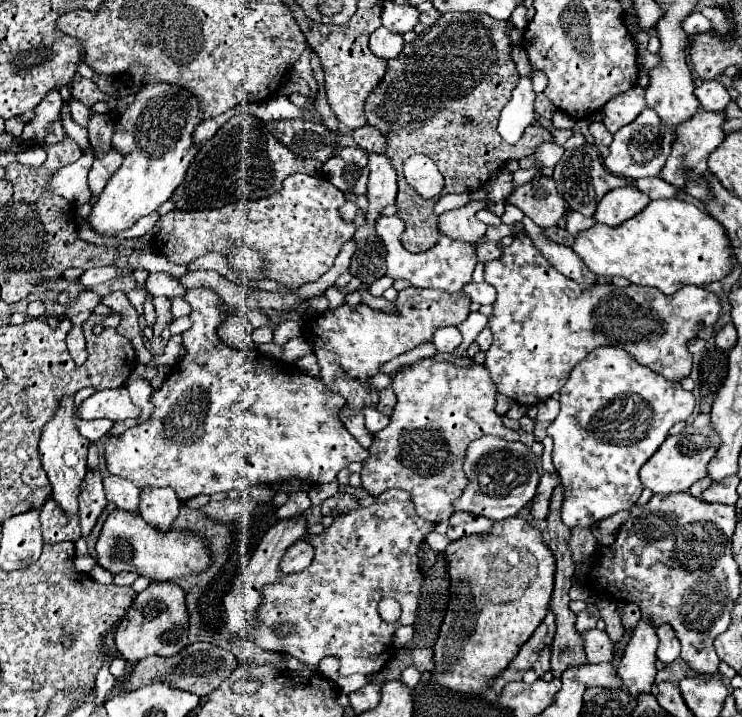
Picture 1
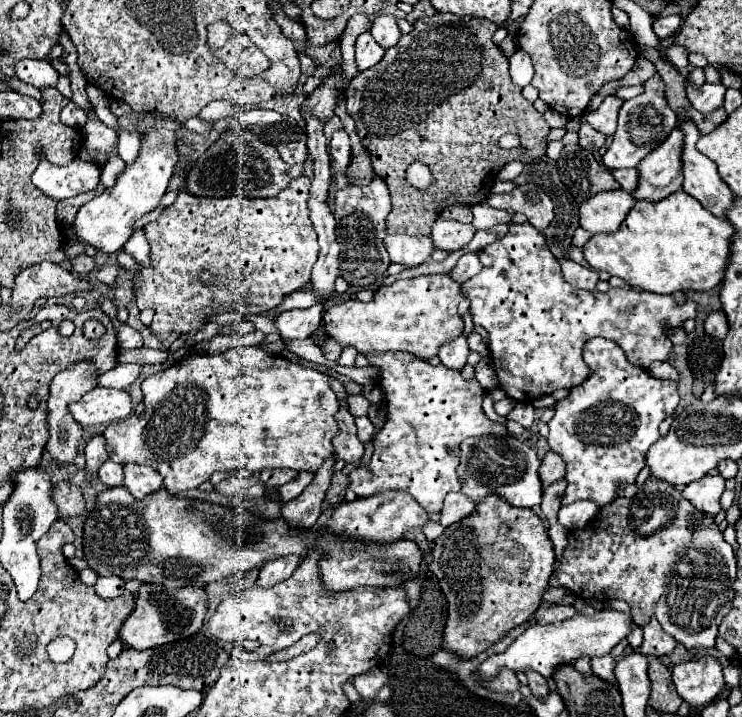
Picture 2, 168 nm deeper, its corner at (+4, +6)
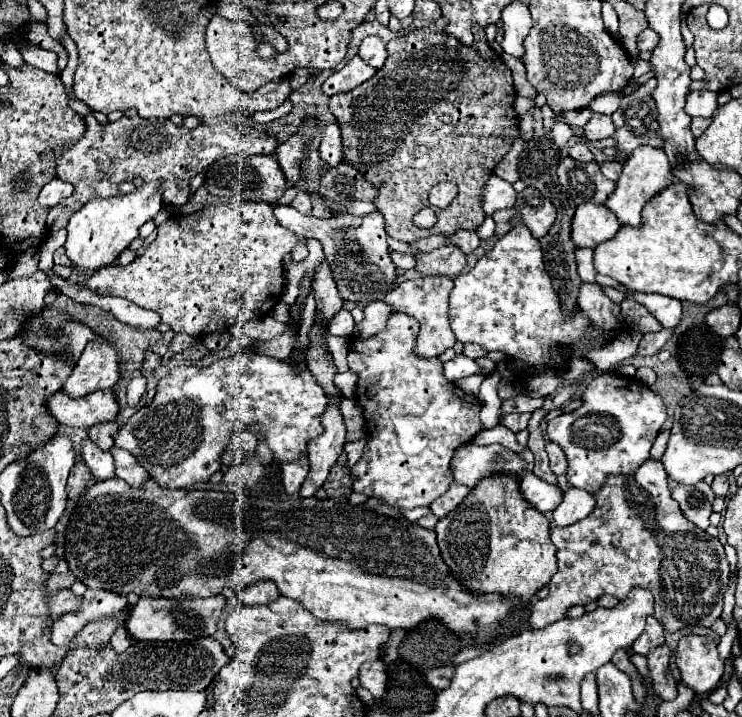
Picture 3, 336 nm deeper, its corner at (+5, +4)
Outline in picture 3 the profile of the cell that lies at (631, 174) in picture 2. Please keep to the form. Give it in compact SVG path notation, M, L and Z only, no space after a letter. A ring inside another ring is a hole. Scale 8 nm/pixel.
M606 161L606 163L600 163L600 171L612 179L612 181L618 181L620 179L620 173L622 173L622 163L618 161Z

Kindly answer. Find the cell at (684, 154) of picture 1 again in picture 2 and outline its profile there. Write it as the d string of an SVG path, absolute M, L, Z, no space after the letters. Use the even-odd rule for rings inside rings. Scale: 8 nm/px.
M675 127L671 135L653 153L649 153L641 165L637 165L639 185L631 193L635 201L657 203L681 189L681 145L683 133L679 127Z

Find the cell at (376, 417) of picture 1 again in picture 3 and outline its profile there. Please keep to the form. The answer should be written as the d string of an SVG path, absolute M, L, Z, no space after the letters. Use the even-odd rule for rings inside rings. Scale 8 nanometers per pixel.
M366 435L360 437L360 439L356 439L356 441L348 441L348 443L344 445L344 453L348 455L348 469L362 457L364 447L366 447Z

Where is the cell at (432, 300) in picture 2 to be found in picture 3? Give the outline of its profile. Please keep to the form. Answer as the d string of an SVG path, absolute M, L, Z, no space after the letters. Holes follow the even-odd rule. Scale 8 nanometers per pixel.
M426 275L426 277L402 281L392 291L388 291L388 295L384 295L384 303L388 303L394 313L406 313L418 321L420 331L418 331L416 347L414 347L418 357L424 357L424 359L438 357L446 349L454 347L454 343L456 343L454 331L448 321L448 295L450 295L452 287L454 287L454 281L450 277Z

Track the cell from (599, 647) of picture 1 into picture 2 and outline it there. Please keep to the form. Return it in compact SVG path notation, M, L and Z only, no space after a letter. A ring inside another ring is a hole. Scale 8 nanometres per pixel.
M605 655L605 657L595 657L591 659L591 667L593 667L593 675L599 677L599 679L605 679L607 683L615 685L615 675L613 675L613 667L615 667L615 659L611 655Z

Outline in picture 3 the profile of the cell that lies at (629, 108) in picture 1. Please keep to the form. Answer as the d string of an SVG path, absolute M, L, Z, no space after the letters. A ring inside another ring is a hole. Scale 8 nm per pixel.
M594 113L594 115L590 117L590 121L584 125L584 135L586 135L586 139L590 139L590 141L612 137L612 135L614 135L612 117L610 117L610 115L602 115L602 113Z

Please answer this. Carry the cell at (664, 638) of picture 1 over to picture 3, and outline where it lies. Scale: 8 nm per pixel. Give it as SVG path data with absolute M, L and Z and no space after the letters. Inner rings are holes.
M648 617L646 619L646 629L644 633L640 635L640 639L636 639L636 643L632 645L634 653L640 653L640 655L648 655L650 649L654 647L660 647L664 645L664 629L662 625L656 621L656 617Z

